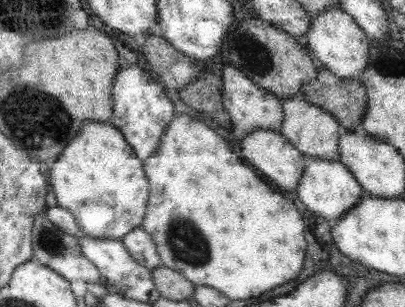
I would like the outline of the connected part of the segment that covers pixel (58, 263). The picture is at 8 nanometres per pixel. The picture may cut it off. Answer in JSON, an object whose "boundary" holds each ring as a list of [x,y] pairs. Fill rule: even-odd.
{"boundary":[[[46,208],[39,210],[35,216],[35,221],[33,222],[33,258],[37,262],[43,264],[43,266],[56,271],[57,274],[62,275],[65,279],[69,279],[69,282],[80,280],[83,282],[89,282],[89,284],[97,284],[97,282],[99,282],[99,271],[97,271],[97,267],[95,267],[95,265],[91,264],[91,261],[87,260],[87,258],[81,254],[77,236],[67,234],[65,231],[62,231],[60,227],[49,222],[45,215],[45,210]]]}

